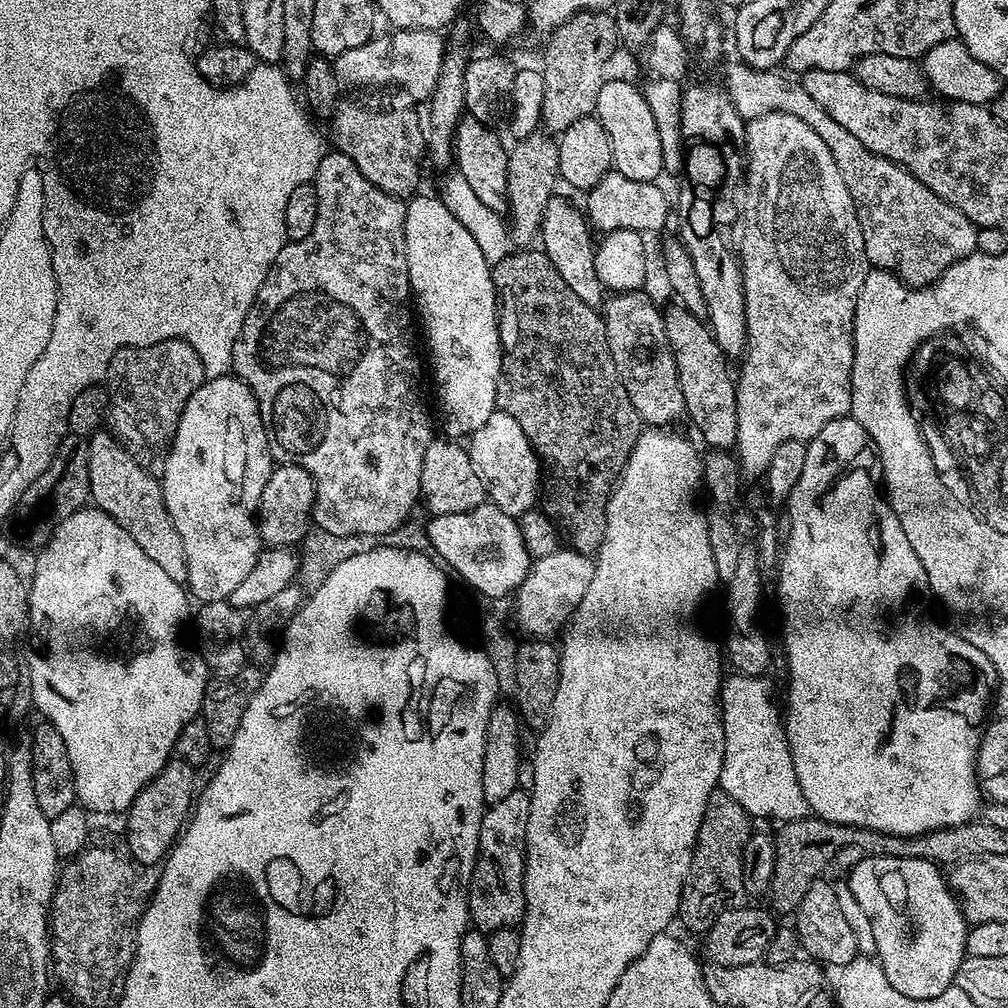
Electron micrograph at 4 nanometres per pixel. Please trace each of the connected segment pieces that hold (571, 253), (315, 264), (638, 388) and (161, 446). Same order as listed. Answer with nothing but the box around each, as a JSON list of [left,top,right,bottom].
[[540,194,604,309],[231,150,434,537],[602,290,686,430],[107,340,206,478]]

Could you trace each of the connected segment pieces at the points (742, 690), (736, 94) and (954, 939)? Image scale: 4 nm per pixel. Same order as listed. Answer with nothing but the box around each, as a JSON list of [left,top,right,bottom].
[[719,674,806,822],[722,60,976,289],[846,856,969,1000]]

